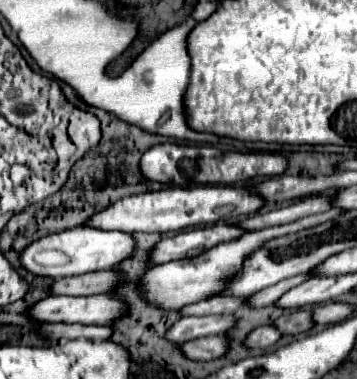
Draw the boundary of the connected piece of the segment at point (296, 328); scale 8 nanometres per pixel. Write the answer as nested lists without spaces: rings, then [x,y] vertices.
[[[302,308],[302,310],[294,310],[294,312],[288,312],[288,314],[282,314],[278,320],[274,320],[274,326],[284,336],[302,334],[302,332],[314,328],[314,324],[310,322],[310,308]]]

